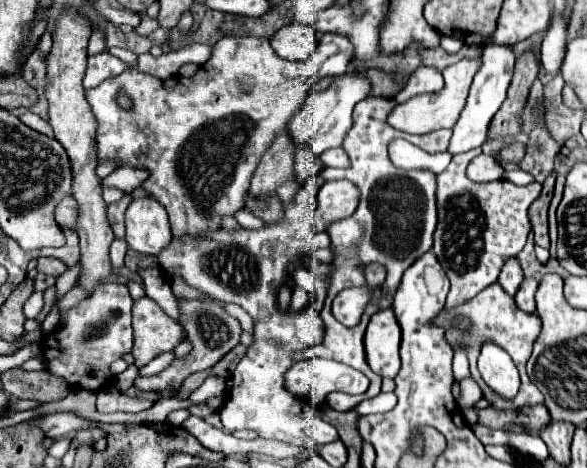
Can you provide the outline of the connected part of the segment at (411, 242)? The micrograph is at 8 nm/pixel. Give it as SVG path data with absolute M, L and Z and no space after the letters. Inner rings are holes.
M367 96L365 100L361 100L353 110L355 124L343 142L343 150L347 152L351 166L347 170L325 168L325 170L321 170L321 174L303 183L296 180L299 184L297 193L300 189L305 191L305 216L309 216L309 212L316 210L317 193L324 182L349 180L357 186L357 190L361 194L359 206L353 216L334 222L327 230L331 239L330 248L333 252L333 260L331 262L331 282L327 288L325 306L321 310L321 318L325 324L323 344L333 352L333 360L363 372L371 382L369 390L359 396L345 394L345 392L331 392L327 396L327 406L331 406L333 410L341 410L341 412L347 412L347 410L355 408L361 400L373 398L381 392L381 378L375 376L365 362L365 350L363 350L365 328L369 324L369 318L375 312L391 308L393 292L401 284L401 276L413 264L413 260L417 260L417 256L423 256L425 252L431 250L433 232L437 226L437 176L431 170L397 168L389 160L387 146L397 138L405 138L411 144L419 144L421 150L437 154L437 152L445 152L449 148L451 130L435 130L435 132L429 132L423 136L411 136L401 130L395 130L385 122L385 118L393 110L393 106L395 106L395 102L391 98ZM365 264L381 264L387 268L387 288L381 288L373 294L373 300L367 306L367 310L361 318L361 324L355 328L347 328L347 326L335 322L335 318L331 314L331 302L343 288L365 284L365 274L361 272L361 268Z

